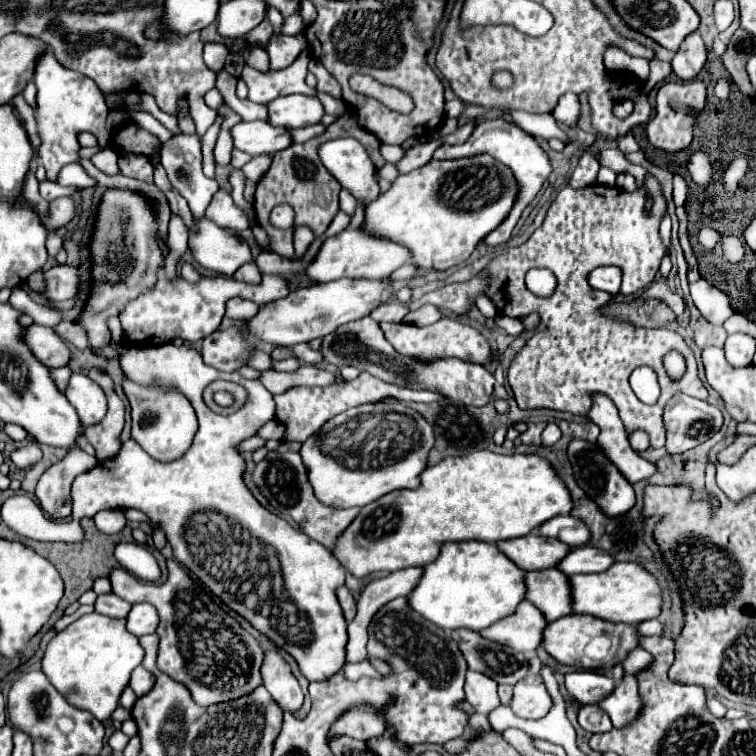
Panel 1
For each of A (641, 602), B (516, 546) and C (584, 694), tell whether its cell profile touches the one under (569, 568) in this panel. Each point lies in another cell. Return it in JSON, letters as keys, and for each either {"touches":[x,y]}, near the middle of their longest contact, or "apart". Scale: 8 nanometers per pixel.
{"A":{"touches":[593,572]},"B":{"touches":[564,557]},"C":"apart"}

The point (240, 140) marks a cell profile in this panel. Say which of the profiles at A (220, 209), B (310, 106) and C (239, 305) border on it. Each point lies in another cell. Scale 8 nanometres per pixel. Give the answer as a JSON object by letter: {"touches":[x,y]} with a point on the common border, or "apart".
{"A":"apart","B":{"touches":[278,125]},"C":"apart"}

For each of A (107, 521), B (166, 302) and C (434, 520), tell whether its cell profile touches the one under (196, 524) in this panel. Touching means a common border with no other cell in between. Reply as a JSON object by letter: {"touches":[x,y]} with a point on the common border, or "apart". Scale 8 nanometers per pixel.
{"A":{"touches":[107,509]},"B":{"touches":[150,345]},"C":{"touches":[339,561]}}

